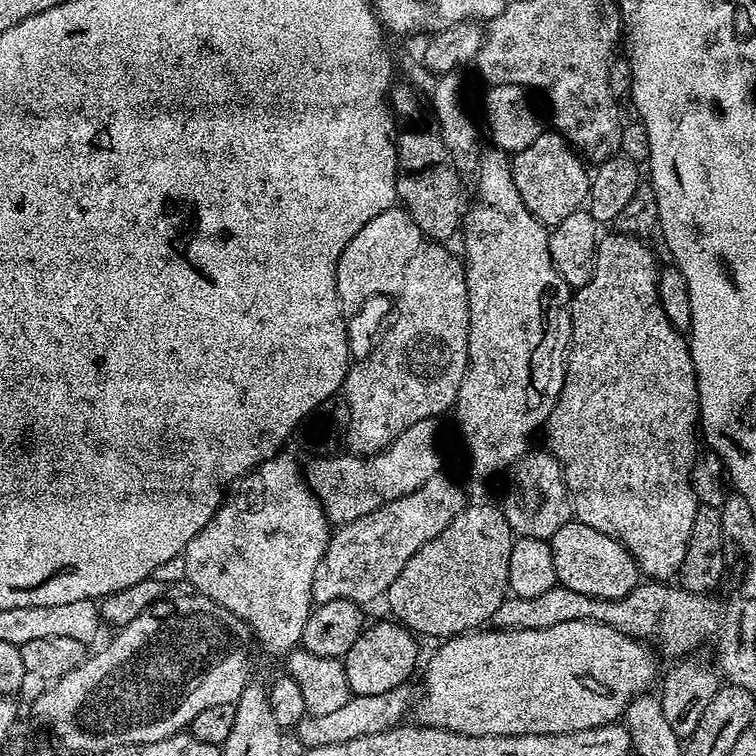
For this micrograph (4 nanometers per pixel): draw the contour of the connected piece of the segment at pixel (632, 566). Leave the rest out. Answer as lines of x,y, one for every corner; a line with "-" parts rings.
569,518
550,541
556,582
559,587
578,590
578,594
590,594
603,600
620,600
641,583
642,573
636,567
636,559
614,538
586,526
575,518

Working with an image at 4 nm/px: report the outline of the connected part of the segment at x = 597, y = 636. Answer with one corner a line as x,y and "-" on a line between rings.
593,620
561,622
559,626
550,626
546,630
526,630
525,628
497,628
473,630
463,636
445,639
444,644
432,656
428,669
424,672
424,692
428,697
420,704
421,725
430,728
445,728
451,732
461,732
467,736
557,736
574,730
600,728
604,724
617,723
624,715
624,708
645,691
652,680
652,660
648,657
649,649
633,637
614,630
608,624
599,624

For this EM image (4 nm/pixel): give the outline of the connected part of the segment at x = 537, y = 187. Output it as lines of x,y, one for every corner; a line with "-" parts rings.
541,131
539,138
530,142
526,150
515,153
511,161
514,186
518,186
518,194
522,194
526,210
530,210
530,214
546,226
554,226
562,222
562,218
585,207
590,183
589,169
584,169
585,161
559,132

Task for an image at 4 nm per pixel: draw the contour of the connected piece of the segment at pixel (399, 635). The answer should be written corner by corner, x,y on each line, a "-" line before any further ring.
387,619
377,624
369,623
342,658
348,690
352,696
386,694
386,690
405,687
416,668
416,659
420,656
417,637
395,619

